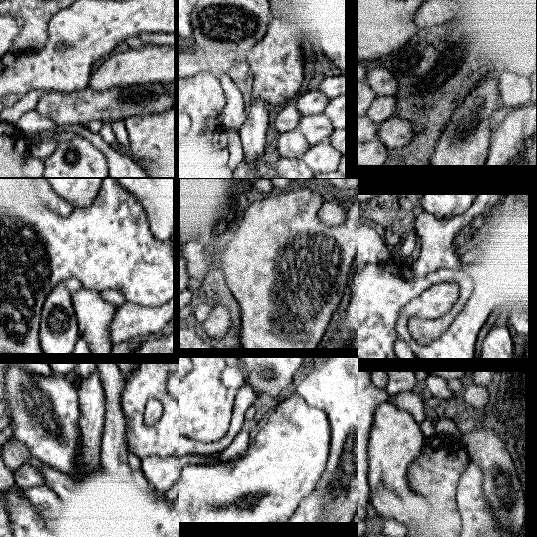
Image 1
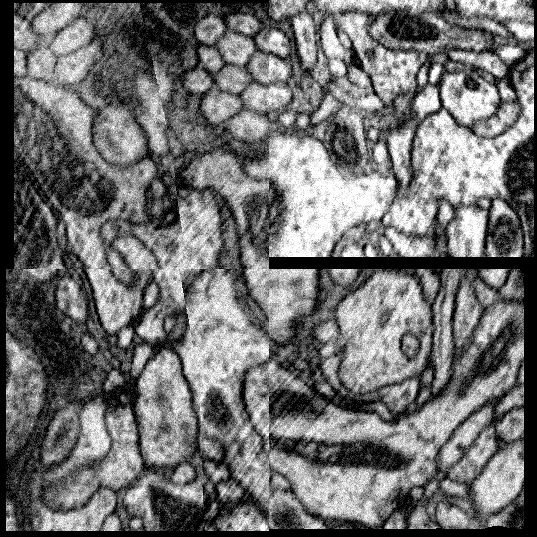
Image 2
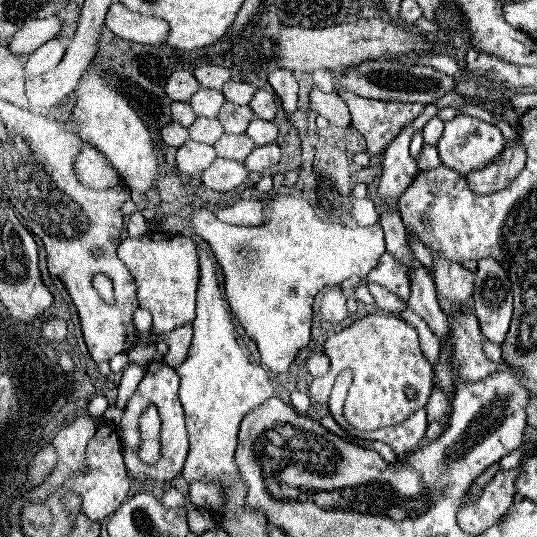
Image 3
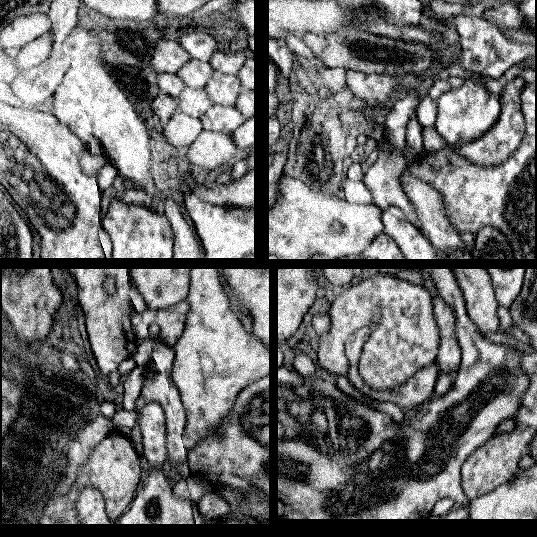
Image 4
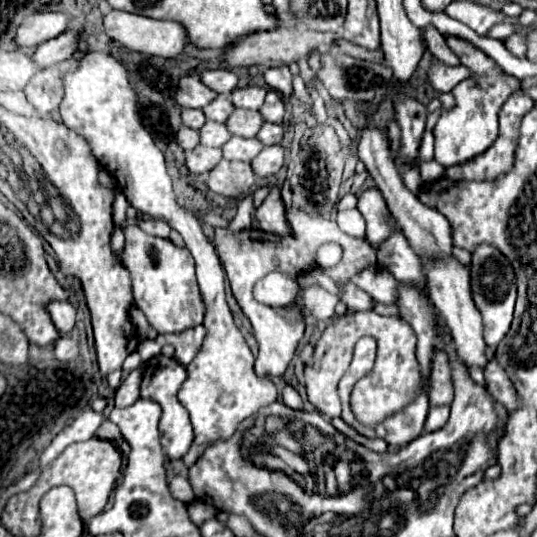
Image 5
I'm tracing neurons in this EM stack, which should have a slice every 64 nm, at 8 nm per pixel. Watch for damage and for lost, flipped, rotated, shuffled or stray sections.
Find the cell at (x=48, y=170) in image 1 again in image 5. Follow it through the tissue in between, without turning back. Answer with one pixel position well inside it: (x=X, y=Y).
(x=464, y=133)

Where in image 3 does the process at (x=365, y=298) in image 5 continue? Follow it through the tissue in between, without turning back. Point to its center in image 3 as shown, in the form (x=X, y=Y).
(x=389, y=303)

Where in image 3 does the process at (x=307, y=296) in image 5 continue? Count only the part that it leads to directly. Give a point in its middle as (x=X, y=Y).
(x=333, y=305)

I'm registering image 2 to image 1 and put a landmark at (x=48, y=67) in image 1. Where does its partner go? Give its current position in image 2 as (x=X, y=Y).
(x=489, y=0)

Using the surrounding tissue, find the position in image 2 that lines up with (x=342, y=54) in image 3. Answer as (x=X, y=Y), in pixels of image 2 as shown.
(x=357, y=0)

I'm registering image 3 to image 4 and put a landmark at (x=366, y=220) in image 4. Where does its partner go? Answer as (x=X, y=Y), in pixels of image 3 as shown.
(x=369, y=243)

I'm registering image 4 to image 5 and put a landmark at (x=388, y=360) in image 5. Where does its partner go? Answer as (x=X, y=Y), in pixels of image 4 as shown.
(x=401, y=318)

